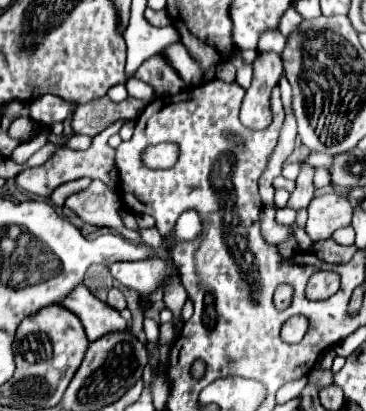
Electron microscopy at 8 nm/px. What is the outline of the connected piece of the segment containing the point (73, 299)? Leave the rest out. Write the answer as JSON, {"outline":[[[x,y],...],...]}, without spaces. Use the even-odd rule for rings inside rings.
{"outline":[[[82,283],[76,285],[72,293],[60,301],[60,305],[70,309],[82,321],[90,341],[102,337],[108,331],[120,331],[128,327],[116,309],[96,299]]]}

